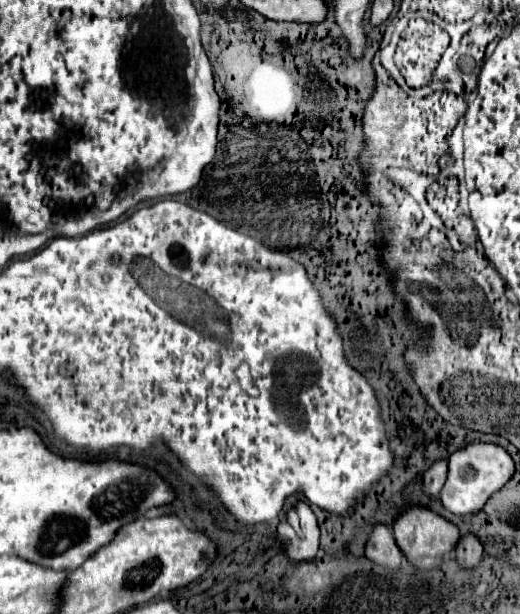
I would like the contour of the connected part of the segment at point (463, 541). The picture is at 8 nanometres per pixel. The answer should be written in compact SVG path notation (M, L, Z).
M473 535L461 537L455 551L457 551L457 563L467 571L473 571L483 559L483 547Z

